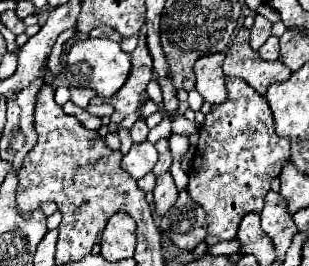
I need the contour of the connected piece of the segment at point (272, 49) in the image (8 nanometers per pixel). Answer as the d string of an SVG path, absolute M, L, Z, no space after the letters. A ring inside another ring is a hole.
M271 35L271 37L267 39L267 43L259 49L259 55L261 55L261 59L265 59L265 61L275 61L275 59L279 59L279 39L277 39L275 35Z

